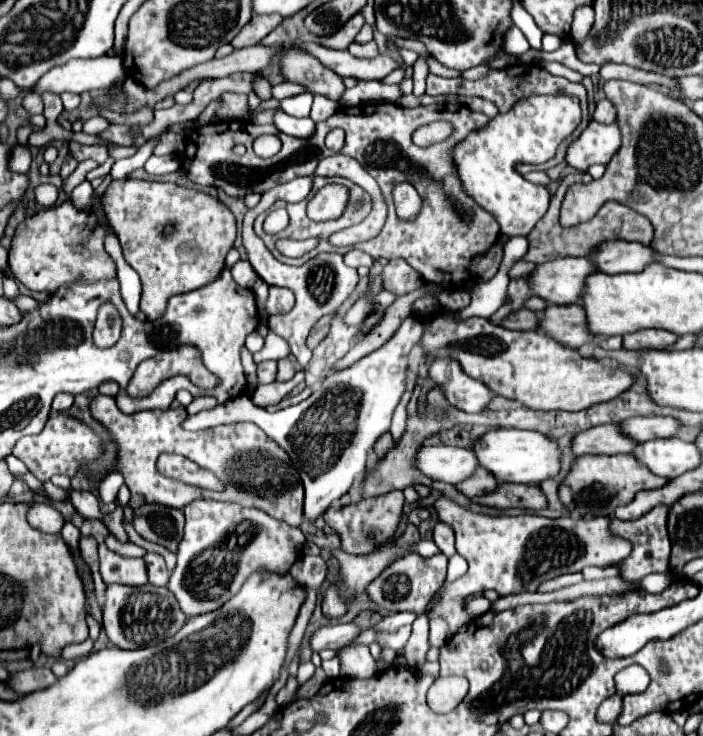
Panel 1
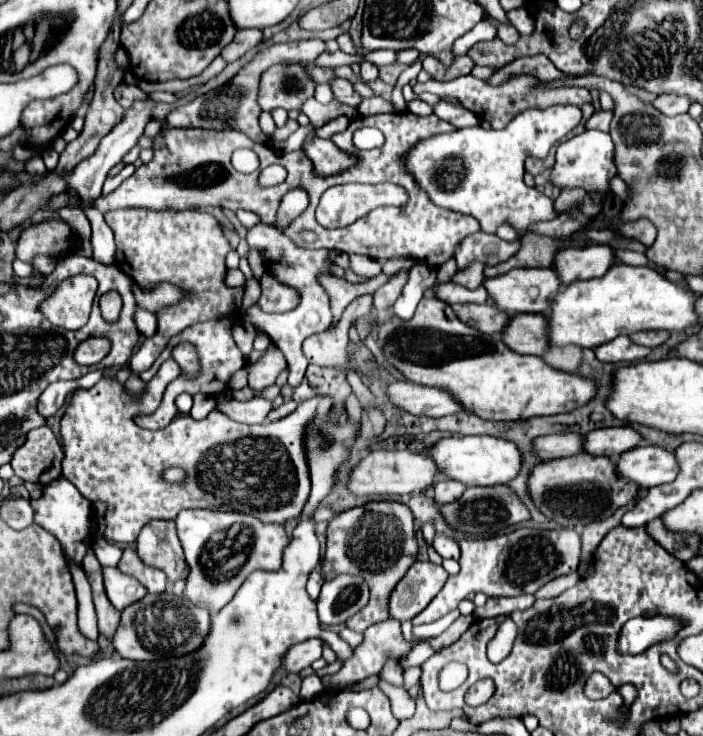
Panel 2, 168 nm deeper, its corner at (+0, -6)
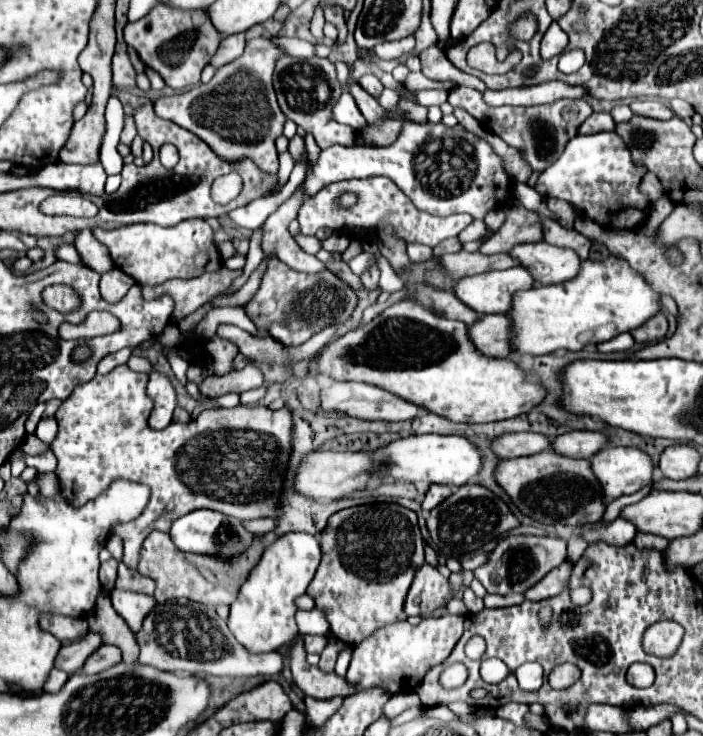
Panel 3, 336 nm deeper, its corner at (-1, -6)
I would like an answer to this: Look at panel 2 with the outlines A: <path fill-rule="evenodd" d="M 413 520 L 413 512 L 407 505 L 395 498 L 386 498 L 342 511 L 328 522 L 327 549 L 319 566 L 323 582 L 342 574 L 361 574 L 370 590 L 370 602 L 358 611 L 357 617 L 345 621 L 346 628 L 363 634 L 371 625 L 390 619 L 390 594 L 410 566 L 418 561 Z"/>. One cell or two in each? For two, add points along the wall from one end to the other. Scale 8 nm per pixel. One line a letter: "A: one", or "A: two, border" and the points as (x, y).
A: one

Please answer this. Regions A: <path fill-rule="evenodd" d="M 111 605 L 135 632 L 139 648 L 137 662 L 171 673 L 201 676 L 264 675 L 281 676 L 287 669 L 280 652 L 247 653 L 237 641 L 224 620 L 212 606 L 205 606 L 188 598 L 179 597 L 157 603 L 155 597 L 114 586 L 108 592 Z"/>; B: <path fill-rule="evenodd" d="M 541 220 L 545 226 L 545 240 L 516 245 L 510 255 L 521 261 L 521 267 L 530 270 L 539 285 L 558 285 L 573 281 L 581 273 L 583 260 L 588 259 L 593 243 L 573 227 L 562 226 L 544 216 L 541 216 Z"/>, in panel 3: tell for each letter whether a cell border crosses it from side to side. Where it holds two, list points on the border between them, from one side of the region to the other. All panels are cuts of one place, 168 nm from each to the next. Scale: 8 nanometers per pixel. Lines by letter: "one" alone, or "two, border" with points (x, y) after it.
A: two, border (156, 602), (142, 618), (135, 632)
B: two, border (544, 240), (557, 246), (571, 248), (582, 260)

